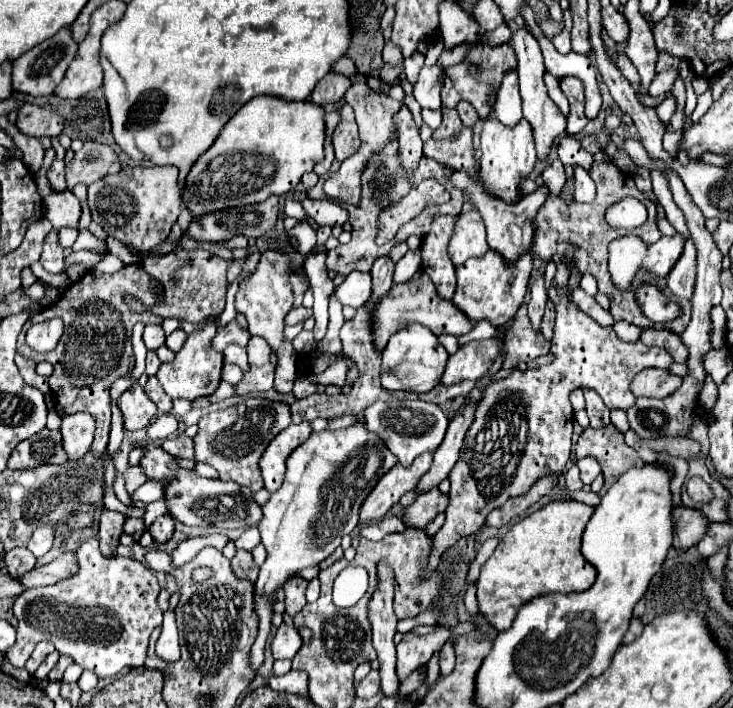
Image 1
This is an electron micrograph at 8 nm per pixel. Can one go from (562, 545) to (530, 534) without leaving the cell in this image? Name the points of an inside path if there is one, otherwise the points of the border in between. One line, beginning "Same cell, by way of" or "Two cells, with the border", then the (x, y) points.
Same cell, by way of (548, 536)

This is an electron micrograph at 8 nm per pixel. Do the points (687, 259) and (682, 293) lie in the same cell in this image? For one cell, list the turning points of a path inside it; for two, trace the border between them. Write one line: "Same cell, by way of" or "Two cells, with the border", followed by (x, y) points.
Same cell, by way of (675, 285)

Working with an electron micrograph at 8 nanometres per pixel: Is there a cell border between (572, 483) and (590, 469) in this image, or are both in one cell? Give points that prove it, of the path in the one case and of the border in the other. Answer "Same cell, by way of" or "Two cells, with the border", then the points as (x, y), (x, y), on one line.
Two cells, with the border (574, 462), (578, 467), (578, 470), (580, 470), (580, 478), (584, 484)

